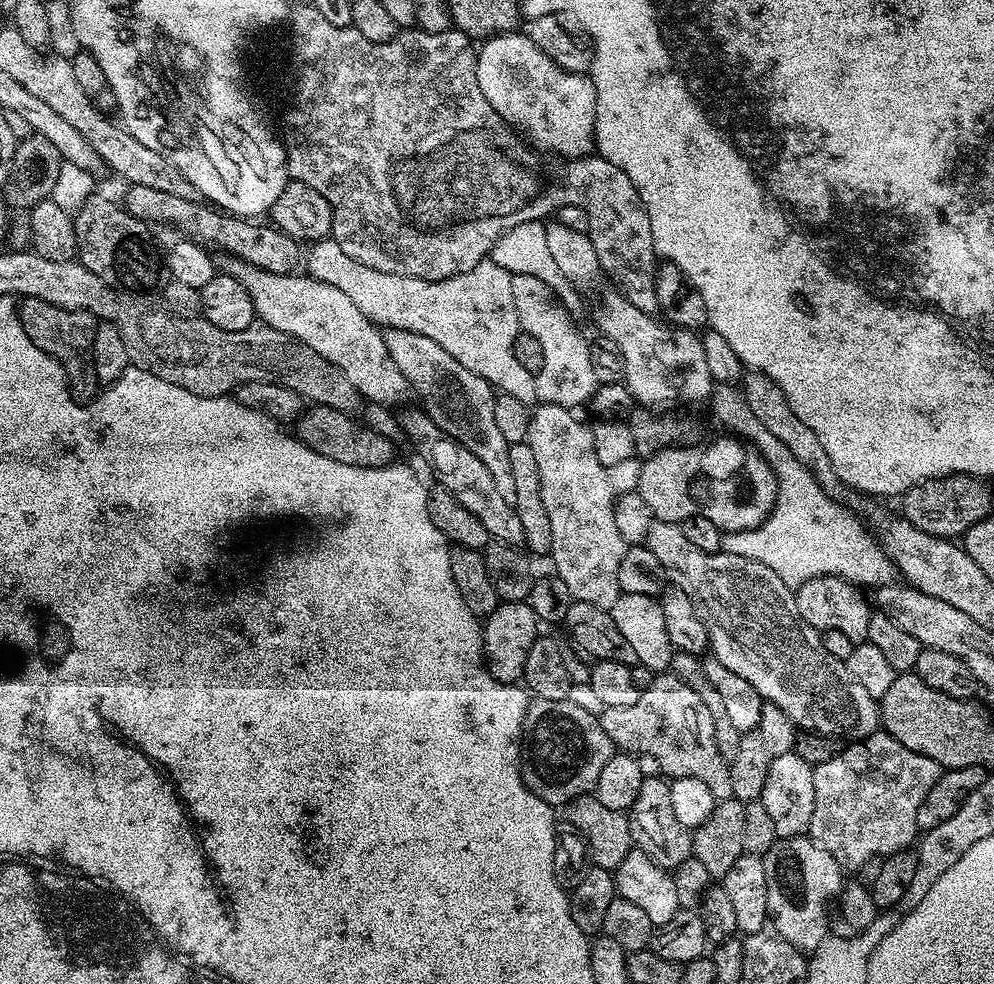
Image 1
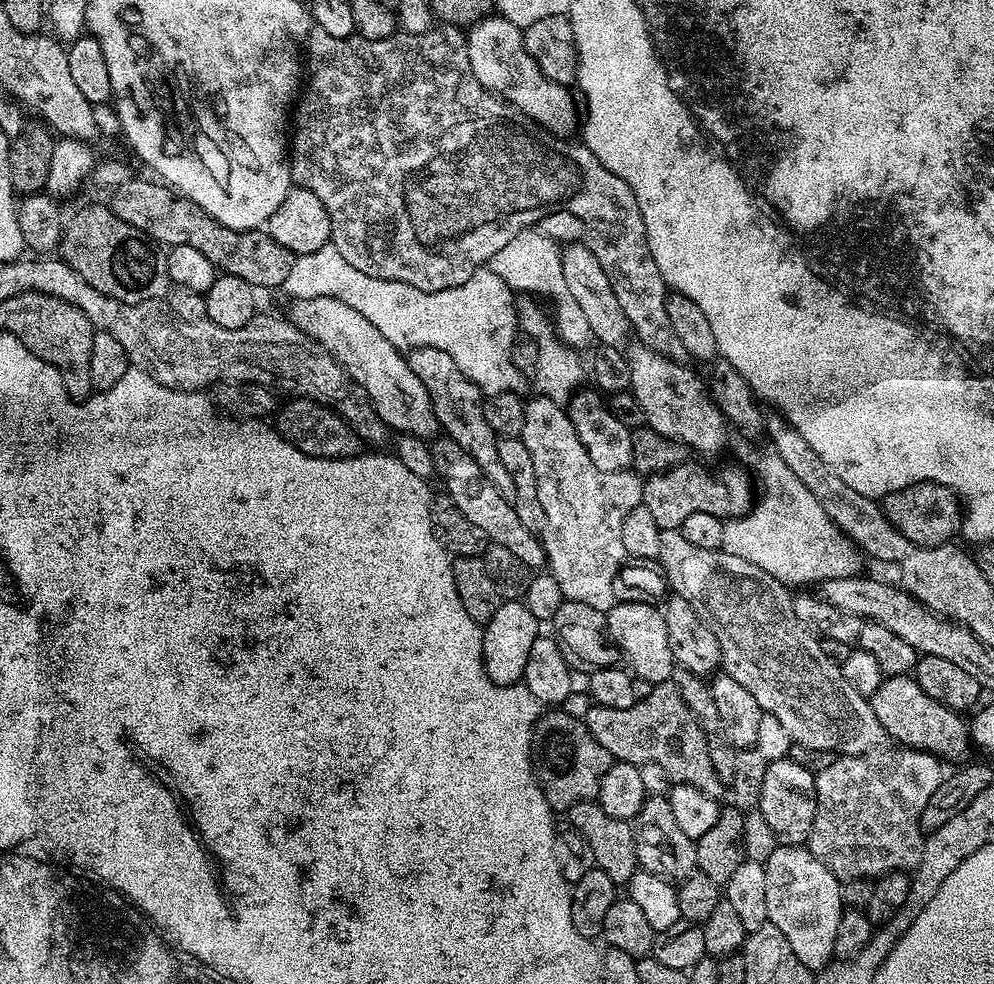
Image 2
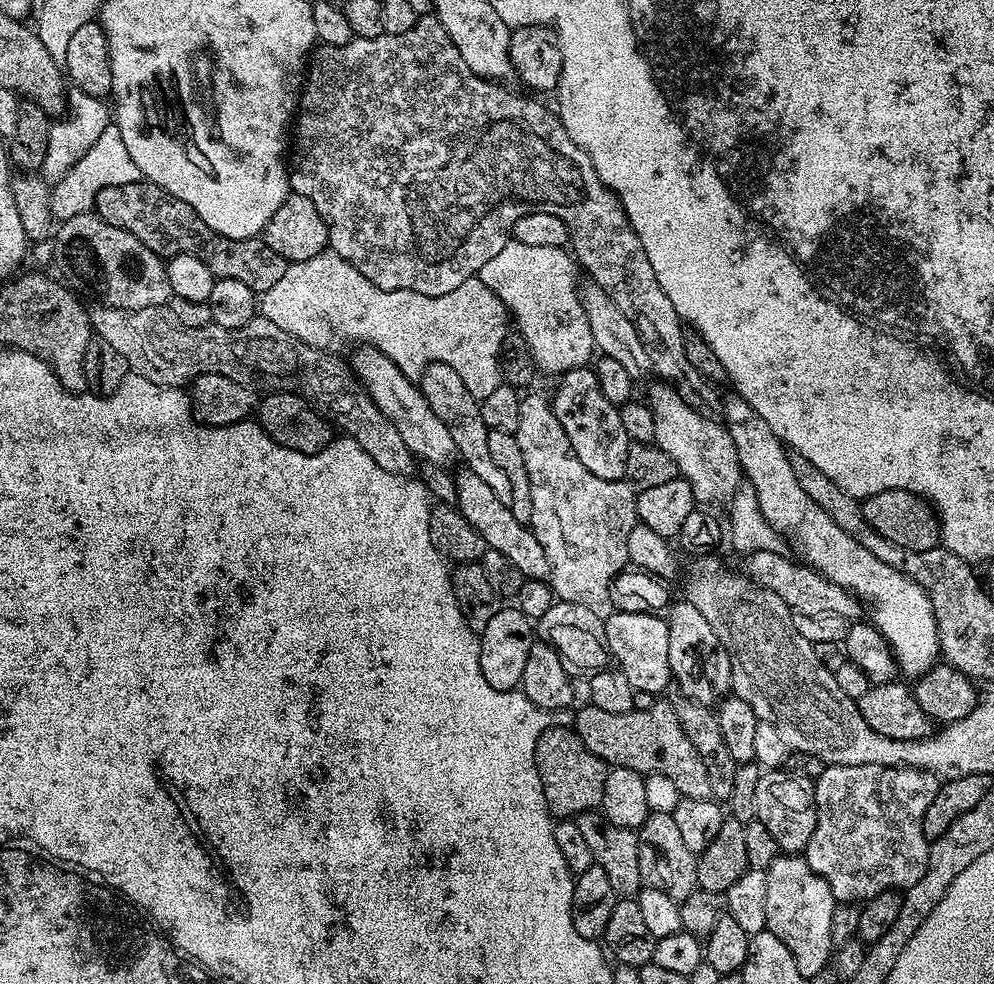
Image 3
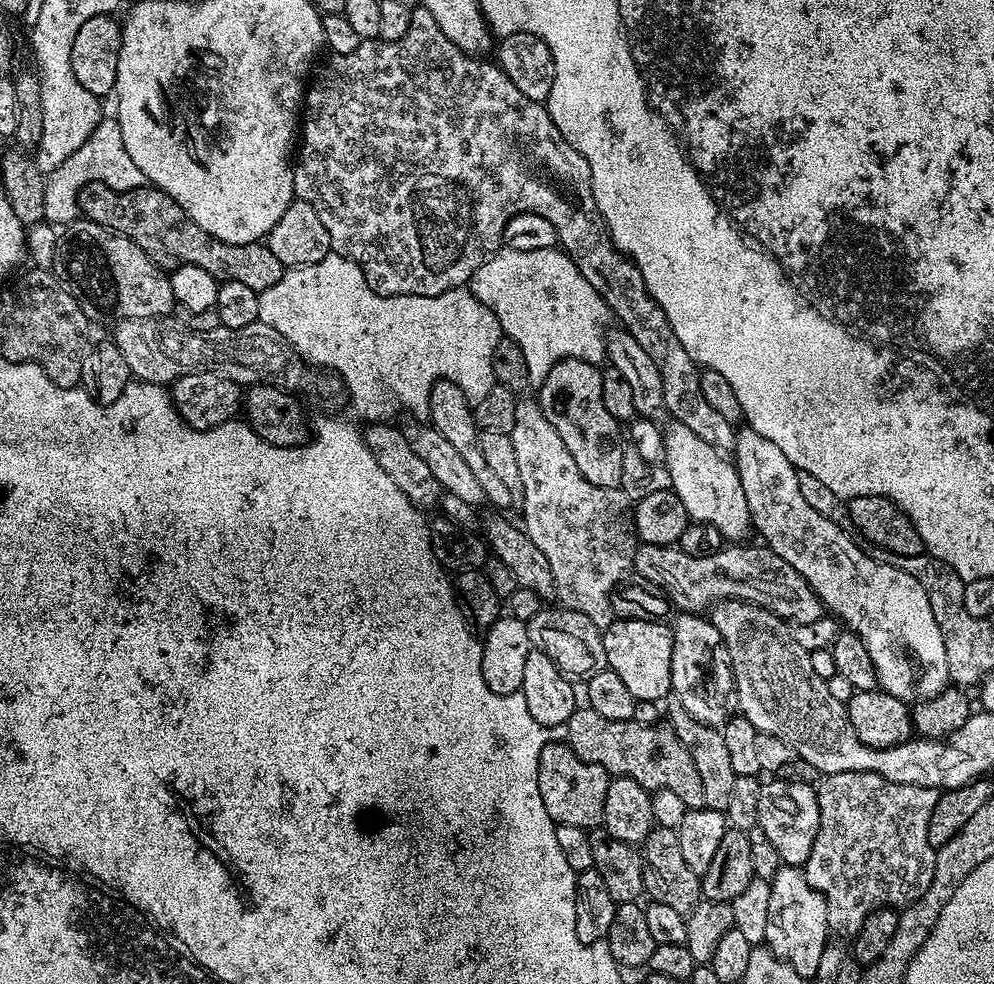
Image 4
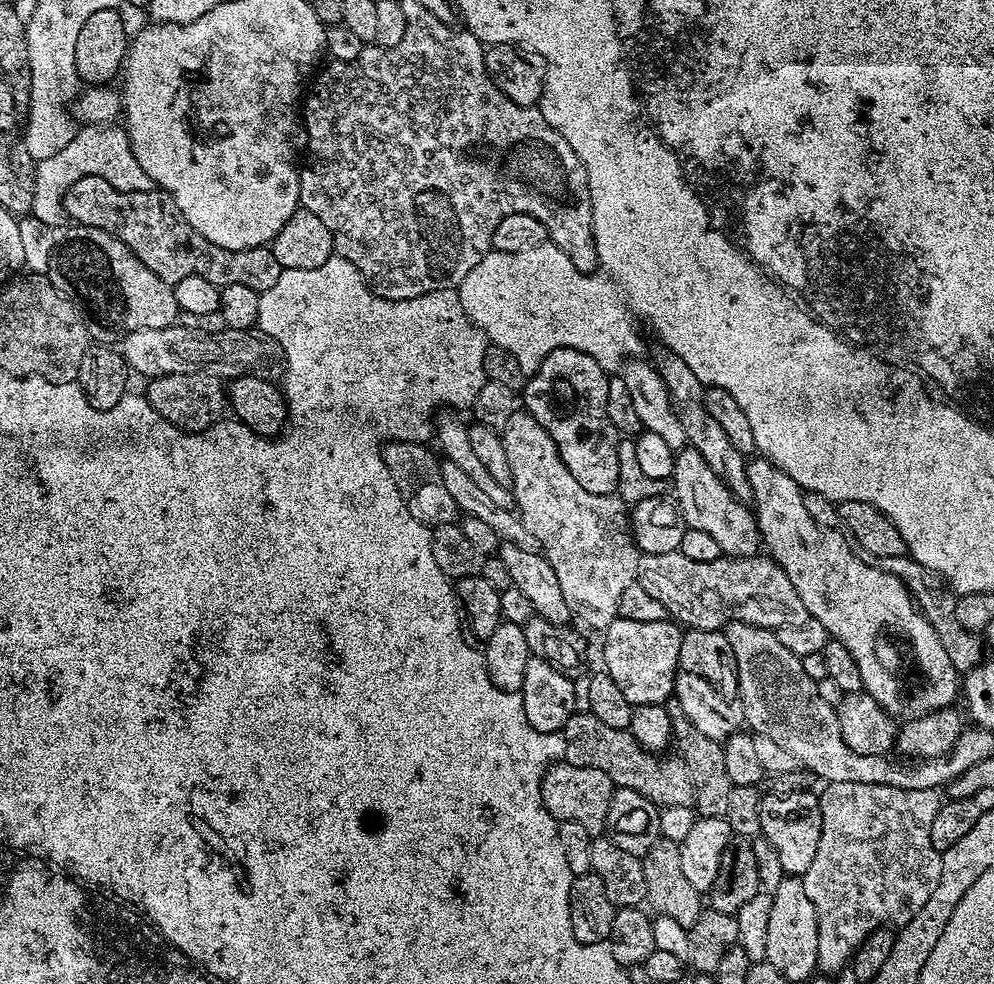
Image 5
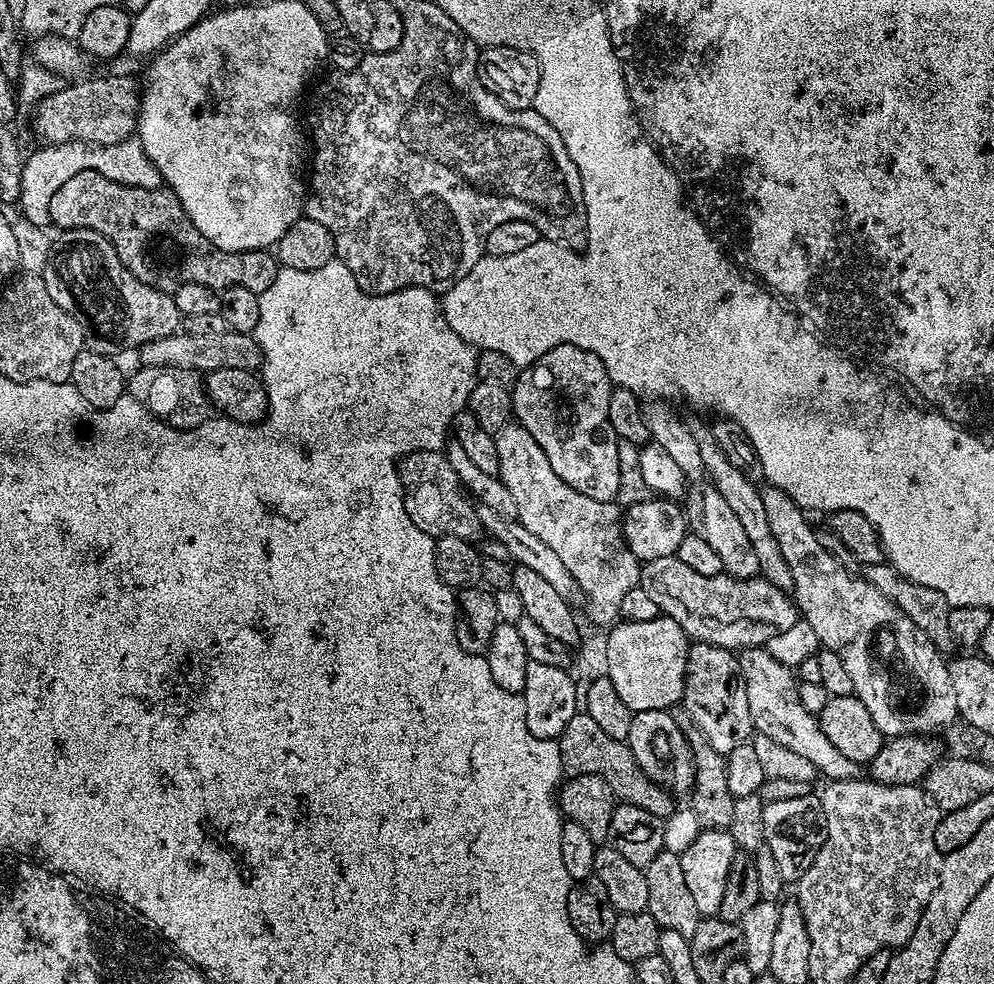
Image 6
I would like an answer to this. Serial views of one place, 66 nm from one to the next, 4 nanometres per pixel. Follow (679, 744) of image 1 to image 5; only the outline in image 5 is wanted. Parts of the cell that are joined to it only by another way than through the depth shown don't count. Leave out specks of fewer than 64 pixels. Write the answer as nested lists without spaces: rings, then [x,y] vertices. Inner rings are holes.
[[[573,712],[562,731],[566,738],[563,759],[567,763],[602,770],[602,774],[609,776],[616,788],[638,790],[638,794],[646,794],[646,798],[661,809],[674,806],[691,808],[695,805],[694,782],[690,782],[690,774],[683,760],[675,755],[672,757],[648,751],[628,729],[606,726],[606,722],[598,722],[591,712]]]

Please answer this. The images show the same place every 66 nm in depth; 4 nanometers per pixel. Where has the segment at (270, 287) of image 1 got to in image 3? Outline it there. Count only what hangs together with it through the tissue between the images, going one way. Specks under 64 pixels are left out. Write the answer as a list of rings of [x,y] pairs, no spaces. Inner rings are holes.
[[[360,346],[350,359],[350,367],[356,374],[357,380],[366,391],[368,397],[390,418],[390,423],[402,434],[402,442],[412,451],[417,461],[424,464],[435,464],[437,466],[451,466],[457,463],[458,453],[454,446],[454,438],[450,435],[450,430],[446,430],[446,425],[430,410],[423,392],[407,376],[398,370],[396,363],[389,356],[371,346]]]

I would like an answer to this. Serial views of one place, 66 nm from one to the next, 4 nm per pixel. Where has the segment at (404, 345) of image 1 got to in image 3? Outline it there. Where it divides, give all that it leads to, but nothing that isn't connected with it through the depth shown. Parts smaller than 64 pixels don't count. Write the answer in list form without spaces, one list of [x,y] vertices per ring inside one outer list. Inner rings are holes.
[[[428,364],[418,377],[418,387],[423,392],[430,410],[434,410],[434,414],[438,414],[439,420],[446,425],[446,430],[450,430],[463,467],[478,474],[478,478],[482,478],[482,482],[486,482],[486,486],[490,486],[490,490],[494,490],[498,498],[505,502],[511,501],[510,481],[507,480],[506,474],[502,474],[502,470],[498,470],[494,458],[490,458],[489,431],[486,422],[482,422],[480,401],[474,398],[474,394],[470,394],[462,374],[458,374],[458,370],[454,370],[454,366],[449,364]]]

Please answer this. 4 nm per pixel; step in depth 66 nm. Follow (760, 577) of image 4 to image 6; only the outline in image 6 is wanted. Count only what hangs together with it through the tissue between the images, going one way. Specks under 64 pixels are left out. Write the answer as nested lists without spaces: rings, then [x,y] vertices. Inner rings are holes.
[[[676,555],[647,561],[641,567],[638,587],[650,594],[663,615],[682,626],[689,641],[701,644],[733,650],[764,646],[774,634],[790,630],[798,618],[793,597],[768,580],[735,580],[727,574],[698,574],[698,570],[690,570]]]

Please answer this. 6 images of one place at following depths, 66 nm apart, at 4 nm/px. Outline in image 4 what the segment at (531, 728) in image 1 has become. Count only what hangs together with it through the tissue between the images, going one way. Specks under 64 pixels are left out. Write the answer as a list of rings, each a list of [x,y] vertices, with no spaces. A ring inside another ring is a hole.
[[[550,742],[538,758],[538,794],[542,794],[542,806],[555,824],[578,826],[579,828],[599,828],[604,823],[606,790],[609,774],[602,766],[587,764],[574,754],[567,742]]]

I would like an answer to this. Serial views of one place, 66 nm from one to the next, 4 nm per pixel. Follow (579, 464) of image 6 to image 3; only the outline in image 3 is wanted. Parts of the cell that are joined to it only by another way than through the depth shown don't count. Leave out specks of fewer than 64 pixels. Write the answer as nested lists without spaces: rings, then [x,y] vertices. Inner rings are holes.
[[[568,374],[559,377],[560,385],[557,386],[556,393],[551,393],[550,403],[558,422],[562,422],[562,430],[566,430],[566,438],[570,438],[574,454],[578,454],[578,462],[582,462],[582,466],[586,466],[586,470],[590,470],[590,474],[595,474],[598,478],[625,479],[626,454],[630,441],[626,434],[626,426],[622,426],[619,407],[612,404],[610,398],[606,398],[606,394],[602,394],[602,386],[598,386],[595,379],[576,380],[572,384],[572,378]]]

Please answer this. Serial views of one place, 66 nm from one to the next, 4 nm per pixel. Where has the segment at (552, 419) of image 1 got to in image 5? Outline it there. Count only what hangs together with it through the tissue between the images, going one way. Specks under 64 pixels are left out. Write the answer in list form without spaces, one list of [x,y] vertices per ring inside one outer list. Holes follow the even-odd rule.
[[[518,410],[506,422],[502,430],[502,439],[506,458],[510,461],[512,475],[512,497],[516,500],[515,511],[520,520],[534,534],[539,551],[554,566],[554,574],[558,574],[558,586],[562,586],[562,594],[566,598],[566,606],[570,606],[573,617],[592,628],[603,630],[610,622],[618,619],[618,598],[626,590],[626,586],[637,583],[638,562],[642,555],[632,537],[630,508],[624,499],[615,494],[590,494],[584,489],[578,478],[570,474],[570,470],[562,462],[558,454],[558,446],[542,426],[526,410]]]

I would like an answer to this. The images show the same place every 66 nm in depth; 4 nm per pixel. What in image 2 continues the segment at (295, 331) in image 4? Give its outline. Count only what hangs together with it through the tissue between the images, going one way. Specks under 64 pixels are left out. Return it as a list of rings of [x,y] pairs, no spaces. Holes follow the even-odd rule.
[[[329,242],[326,246],[322,246],[322,250],[314,250],[305,256],[297,255],[292,262],[290,278],[286,278],[282,288],[292,295],[293,301],[309,300],[319,296],[341,300],[346,306],[356,308],[358,314],[362,314],[362,318],[366,318],[366,322],[375,326],[378,334],[382,334],[382,338],[390,341],[395,348],[401,350],[437,348],[450,354],[450,358],[458,362],[458,370],[468,373],[470,382],[477,384],[485,397],[494,397],[499,392],[523,393],[525,390],[520,387],[520,380],[525,376],[522,373],[519,376],[508,376],[508,368],[504,368],[504,356],[511,358],[512,347],[508,344],[508,336],[518,336],[518,328],[512,324],[512,318],[518,312],[508,312],[508,304],[518,304],[517,297],[508,300],[508,296],[513,291],[504,282],[496,284],[496,292],[500,292],[500,300],[484,300],[484,292],[488,292],[488,284],[480,284],[480,280],[473,280],[472,277],[469,279],[472,284],[465,282],[468,288],[458,285],[454,286],[456,292],[450,292],[448,289],[438,290],[440,296],[435,296],[433,292],[423,292],[406,282],[370,278],[370,274],[362,274],[362,270],[354,270],[354,266],[350,266],[350,262],[346,262],[346,258],[342,258],[342,254],[338,254],[336,247]]]

